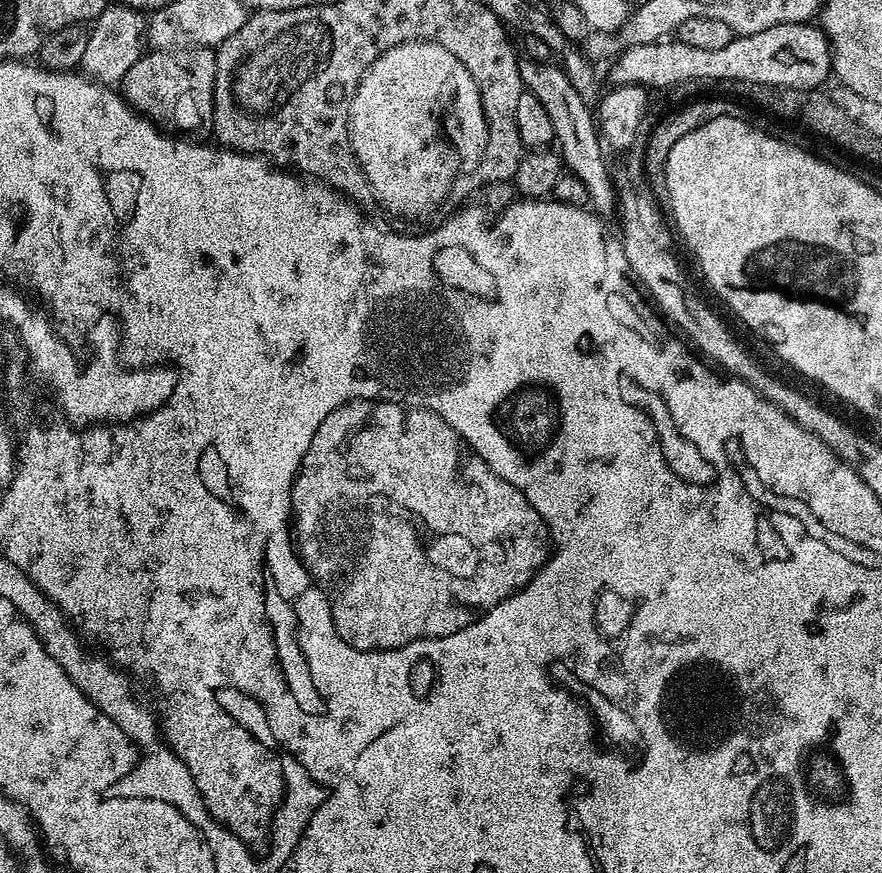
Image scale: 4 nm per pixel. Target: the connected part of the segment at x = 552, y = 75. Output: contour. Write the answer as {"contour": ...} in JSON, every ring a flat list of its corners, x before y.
{"contour":[[520,60,520,77,525,89,542,102,546,114,550,114,550,126,554,126,554,140,558,147,558,155,563,167,571,175,576,176,586,186,588,204,597,213,612,212,617,207,617,185,612,185,612,176,608,173,608,164,604,161,605,149,598,131,598,121,590,104,567,81,564,69,559,63,535,64,532,60]]}

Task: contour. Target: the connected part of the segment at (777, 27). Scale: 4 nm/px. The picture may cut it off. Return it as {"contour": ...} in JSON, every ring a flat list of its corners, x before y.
{"contour":[[815,23,775,24,770,30,758,30,758,34,736,36,730,46,723,50,697,50,695,46,686,46,679,42,657,42,655,44,633,44,615,57,612,68,613,85,638,84,649,90,672,87,675,84,687,86,691,80,734,80,749,84,769,84,775,88,806,88,816,90,821,87,827,76,833,75,832,46,824,34,823,28]]}

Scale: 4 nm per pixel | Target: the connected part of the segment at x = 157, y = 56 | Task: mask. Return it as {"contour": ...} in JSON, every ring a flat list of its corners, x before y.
{"contour":[[210,48,148,50,126,70,122,95,133,112,151,120,169,134,196,134,200,128,200,108,196,100,211,101,216,81,216,53]]}

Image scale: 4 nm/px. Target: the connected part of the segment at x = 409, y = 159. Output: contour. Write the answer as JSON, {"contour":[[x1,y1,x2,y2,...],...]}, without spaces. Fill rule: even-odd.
{"contour":[[407,40,380,53,380,57,364,71,348,111,352,152,362,166,365,180,370,182,375,203,393,212,397,218,403,218,408,212,420,212,420,208,428,208,428,204,436,204,436,200,444,196,444,188,448,188,448,180,452,180,452,168,458,166,458,162,473,160,484,146,487,124,480,91,470,70,466,70,450,50,432,40],[444,104,448,104,450,119,454,122,452,136,447,142,439,140,434,134,434,125,428,124,428,120,436,120,436,112,440,112]]}

